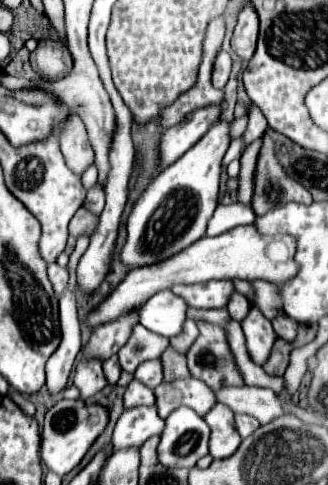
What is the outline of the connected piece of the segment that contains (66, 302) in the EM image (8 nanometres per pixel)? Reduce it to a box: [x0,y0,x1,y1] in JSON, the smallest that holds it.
[46,288,82,394]

